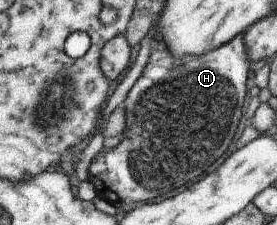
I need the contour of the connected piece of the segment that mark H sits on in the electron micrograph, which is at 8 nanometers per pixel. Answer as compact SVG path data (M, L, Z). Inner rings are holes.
M244 34L232 39L215 51L202 56L173 56L162 38L156 41L149 63L137 79L123 105L126 109L126 126L123 139L110 150L102 150L93 157L88 169L88 181L93 183L96 195L109 203L131 205L157 199L169 191L185 187L193 179L205 175L211 165L225 155L235 137L243 103L247 97L249 64Z

